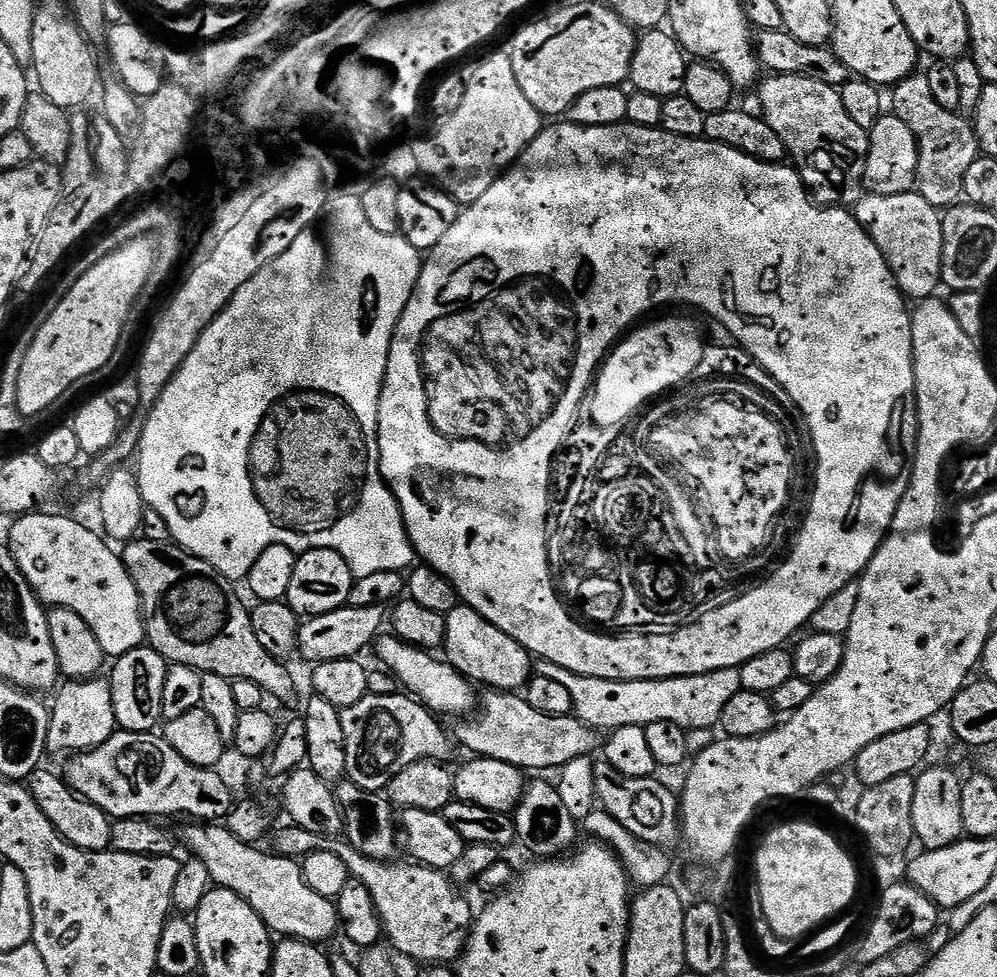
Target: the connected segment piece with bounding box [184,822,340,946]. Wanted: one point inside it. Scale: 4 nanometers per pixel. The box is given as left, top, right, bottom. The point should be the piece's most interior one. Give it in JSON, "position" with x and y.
{"position":[274,886]}

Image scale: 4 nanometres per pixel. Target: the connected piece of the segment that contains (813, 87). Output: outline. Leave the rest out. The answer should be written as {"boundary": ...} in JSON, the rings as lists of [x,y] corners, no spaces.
{"boundary":[[[775,74],[769,75],[767,79],[758,88],[762,98],[764,121],[770,126],[770,130],[774,130],[774,134],[778,134],[778,138],[782,138],[784,151],[790,160],[792,156],[791,163],[800,173],[800,179],[803,180],[804,187],[808,189],[812,199],[817,204],[830,208],[855,206],[866,192],[864,175],[868,157],[868,132],[862,126],[858,126],[858,122],[851,120],[850,114],[846,114],[846,106],[842,106],[839,91],[826,86],[826,82],[814,82],[814,78]]]}

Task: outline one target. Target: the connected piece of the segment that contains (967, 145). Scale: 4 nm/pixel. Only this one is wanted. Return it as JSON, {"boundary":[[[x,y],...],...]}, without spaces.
{"boundary":[[[910,75],[895,85],[891,89],[891,92],[891,111],[898,118],[902,118],[902,122],[906,122],[906,126],[910,126],[910,130],[916,135],[916,141],[918,142],[920,153],[918,154],[915,191],[919,192],[922,198],[926,198],[926,202],[930,202],[930,206],[941,210],[952,207],[952,205],[956,204],[964,196],[966,170],[970,170],[970,166],[974,166],[976,157],[981,155],[980,143],[976,141],[975,127],[960,112],[946,110],[946,106],[941,106],[935,100],[934,94],[930,94],[930,82],[928,81],[927,75]]]}

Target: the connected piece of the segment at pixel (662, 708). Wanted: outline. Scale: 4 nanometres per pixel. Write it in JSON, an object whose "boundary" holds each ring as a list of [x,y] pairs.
{"boundary":[[[537,659],[534,664],[535,675],[542,678],[555,678],[566,690],[570,690],[570,698],[574,698],[573,713],[586,726],[597,730],[611,730],[622,726],[646,725],[650,722],[674,722],[685,730],[694,728],[713,728],[721,723],[722,712],[742,689],[740,687],[739,668],[714,670],[697,676],[675,676],[669,680],[607,680],[593,676],[579,676],[562,666],[554,666],[554,662]]]}

